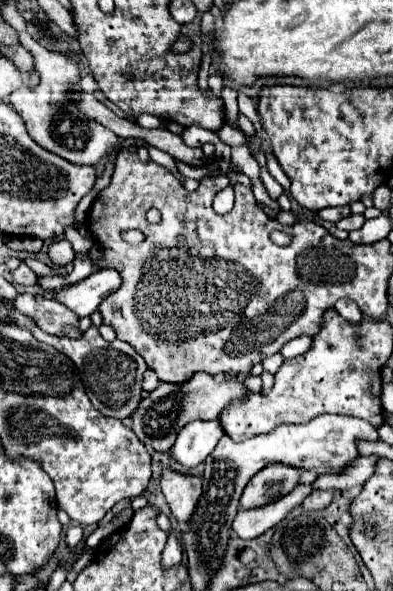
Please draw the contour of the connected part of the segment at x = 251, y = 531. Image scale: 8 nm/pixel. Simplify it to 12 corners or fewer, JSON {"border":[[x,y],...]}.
{"border":[[298,484],[266,508],[240,508],[232,530],[244,540],[258,538],[288,516],[310,492]]}

